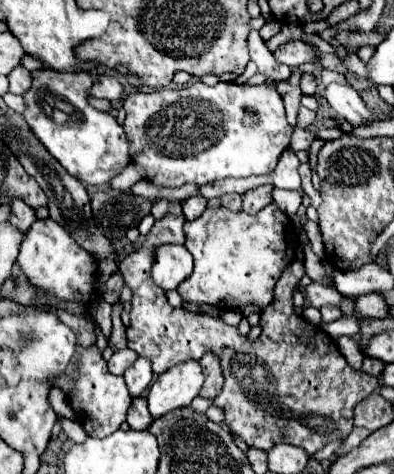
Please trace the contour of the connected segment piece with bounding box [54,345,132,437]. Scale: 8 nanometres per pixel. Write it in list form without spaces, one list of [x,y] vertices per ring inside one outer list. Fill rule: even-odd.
[[[96,345],[82,349],[78,347],[80,353],[80,369],[78,369],[78,379],[70,381],[68,375],[60,375],[54,385],[62,387],[64,393],[68,395],[68,403],[72,405],[78,423],[82,423],[82,427],[86,429],[86,433],[90,437],[108,437],[112,435],[116,429],[120,429],[120,425],[126,421],[126,411],[132,403],[132,397],[126,389],[126,383],[122,377],[114,377],[108,367],[104,357],[100,355],[100,351],[96,349]]]

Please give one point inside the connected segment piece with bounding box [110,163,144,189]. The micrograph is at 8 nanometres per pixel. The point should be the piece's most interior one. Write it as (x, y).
(132, 174)

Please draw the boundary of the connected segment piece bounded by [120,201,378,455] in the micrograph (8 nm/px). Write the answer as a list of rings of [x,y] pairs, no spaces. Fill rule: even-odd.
[[[172,201],[170,211],[154,223],[144,245],[120,261],[124,283],[134,293],[130,325],[126,329],[128,347],[140,357],[150,359],[152,371],[158,375],[172,365],[200,359],[204,353],[216,353],[226,381],[214,405],[224,409],[224,425],[250,447],[270,451],[278,443],[288,443],[314,455],[330,441],[344,439],[354,429],[354,407],[378,387],[378,379],[364,371],[354,371],[328,333],[294,313],[292,291],[304,277],[304,265],[294,261],[284,269],[276,283],[274,301],[260,313],[262,333],[250,343],[220,317],[172,307],[164,291],[152,281],[152,249],[164,243],[182,245],[184,223],[180,201]]]

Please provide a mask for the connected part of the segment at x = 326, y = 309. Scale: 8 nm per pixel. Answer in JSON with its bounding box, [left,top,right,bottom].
[320,305,342,323]

